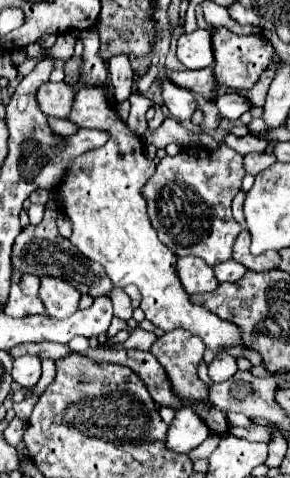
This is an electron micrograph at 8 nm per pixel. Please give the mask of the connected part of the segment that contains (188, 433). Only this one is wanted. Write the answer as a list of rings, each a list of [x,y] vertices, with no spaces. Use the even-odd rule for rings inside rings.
[[[179,408],[167,432],[167,446],[179,454],[197,448],[209,436],[209,428],[193,408]]]

